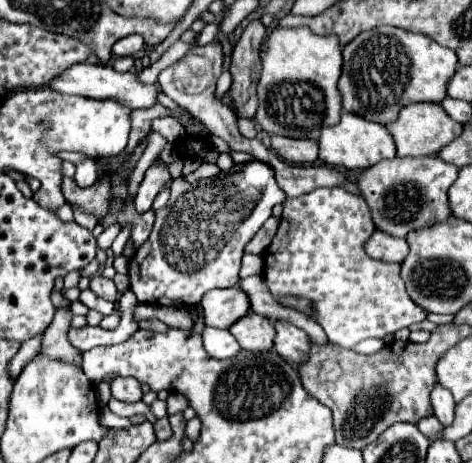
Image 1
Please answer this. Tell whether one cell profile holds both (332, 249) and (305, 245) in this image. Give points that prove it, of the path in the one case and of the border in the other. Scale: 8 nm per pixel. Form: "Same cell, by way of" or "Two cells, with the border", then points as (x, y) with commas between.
Same cell, by way of (318, 248)

